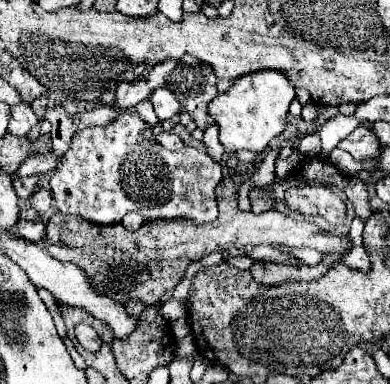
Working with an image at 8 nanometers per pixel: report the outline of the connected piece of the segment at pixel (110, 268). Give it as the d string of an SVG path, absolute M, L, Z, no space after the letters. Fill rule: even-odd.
M227 171L219 183L215 197L219 205L219 217L211 225L195 227L187 221L149 221L139 231L127 231L123 225L93 225L79 216L56 213L49 217L45 229L45 247L47 251L65 263L75 263L85 269L87 279L101 295L115 299L119 305L127 301L139 301L143 305L159 303L169 289L175 289L183 279L189 263L199 261L201 257L213 251L225 251L227 255L239 255L243 247L255 245L285 245L285 247L313 247L321 253L347 253L351 241L345 237L335 237L321 231L315 223L295 221L279 211L271 213L243 213L237 207L237 189L243 183L239 171ZM91 255L107 255L105 261L93 261Z

